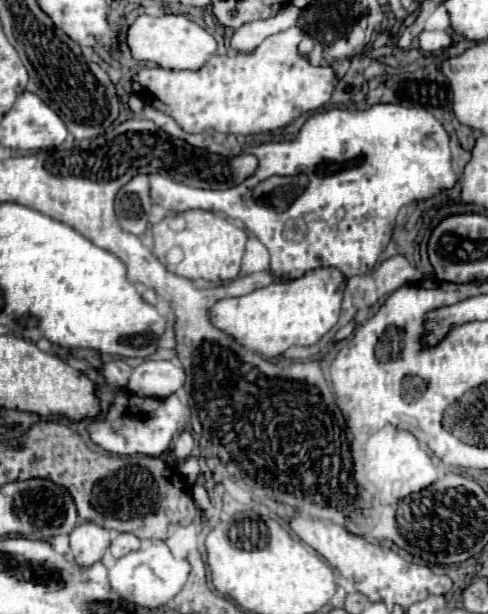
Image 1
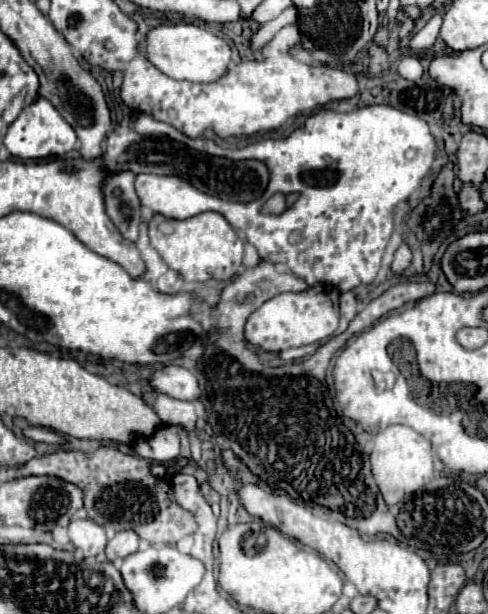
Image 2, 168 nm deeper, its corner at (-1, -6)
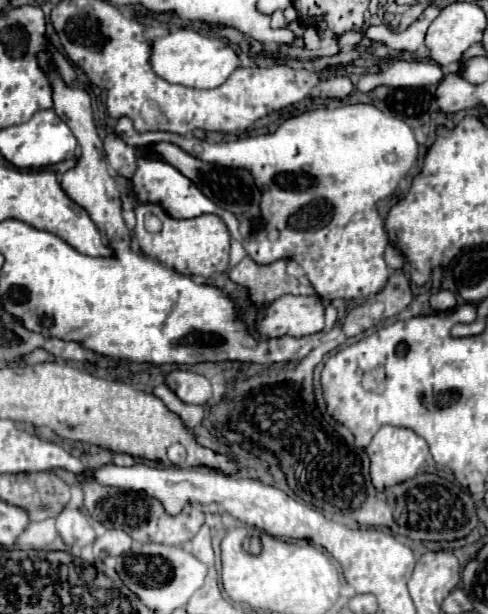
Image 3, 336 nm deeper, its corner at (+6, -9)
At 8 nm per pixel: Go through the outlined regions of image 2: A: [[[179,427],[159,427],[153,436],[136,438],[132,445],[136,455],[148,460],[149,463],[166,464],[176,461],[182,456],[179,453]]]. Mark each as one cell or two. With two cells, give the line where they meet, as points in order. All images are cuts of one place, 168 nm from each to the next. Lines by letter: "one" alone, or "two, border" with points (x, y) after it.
A: one

